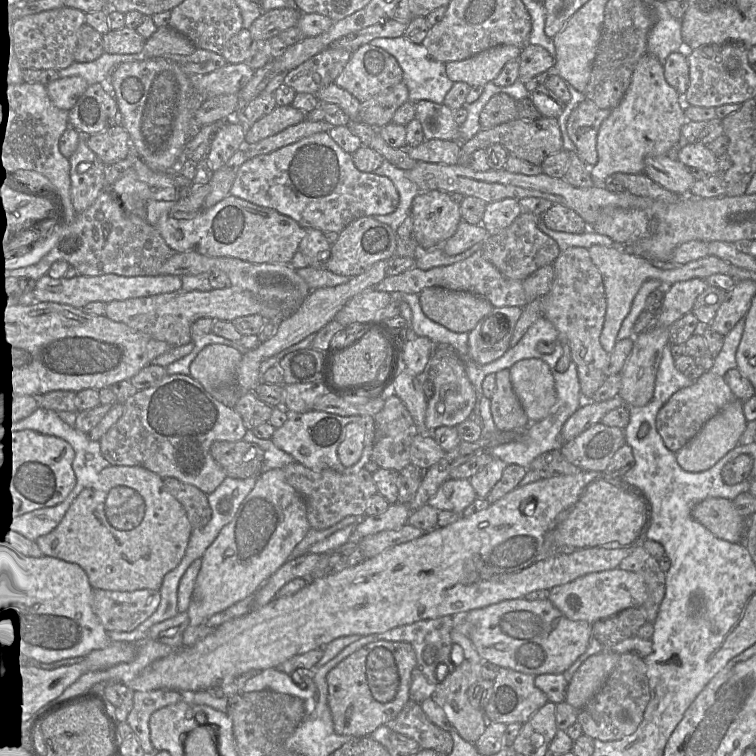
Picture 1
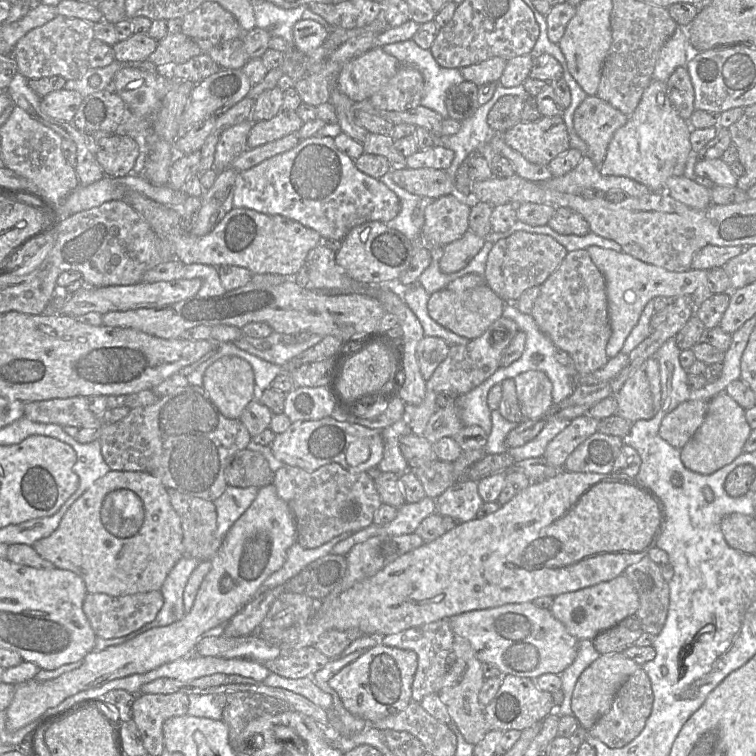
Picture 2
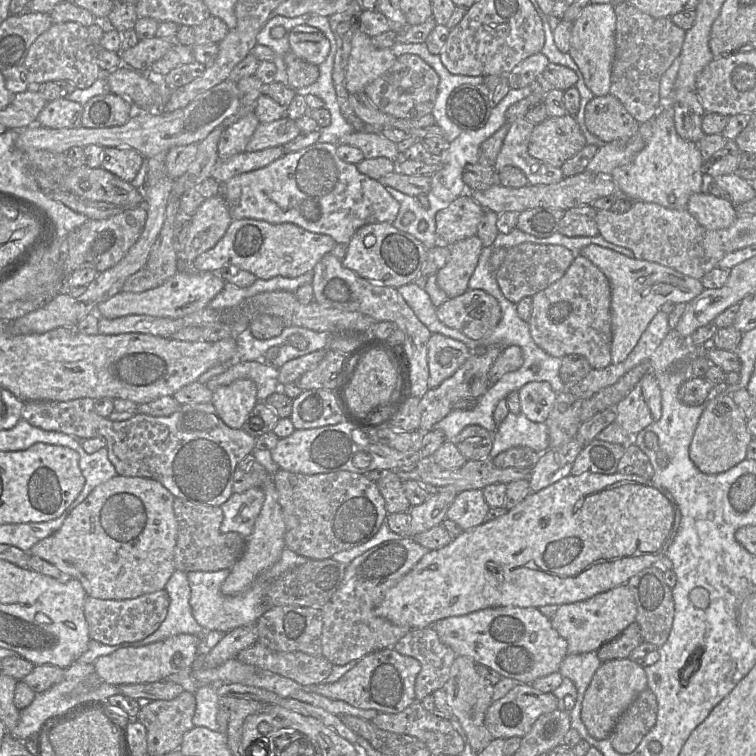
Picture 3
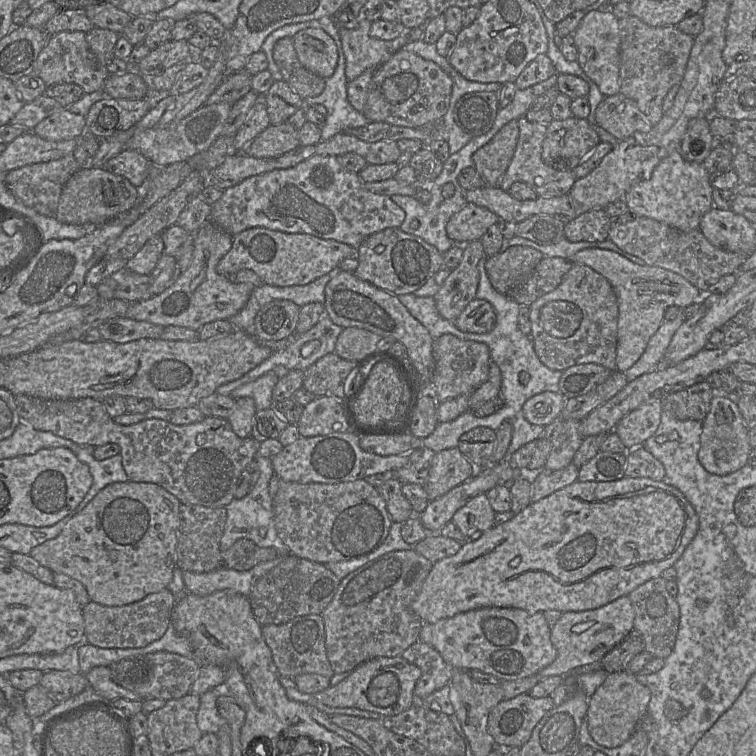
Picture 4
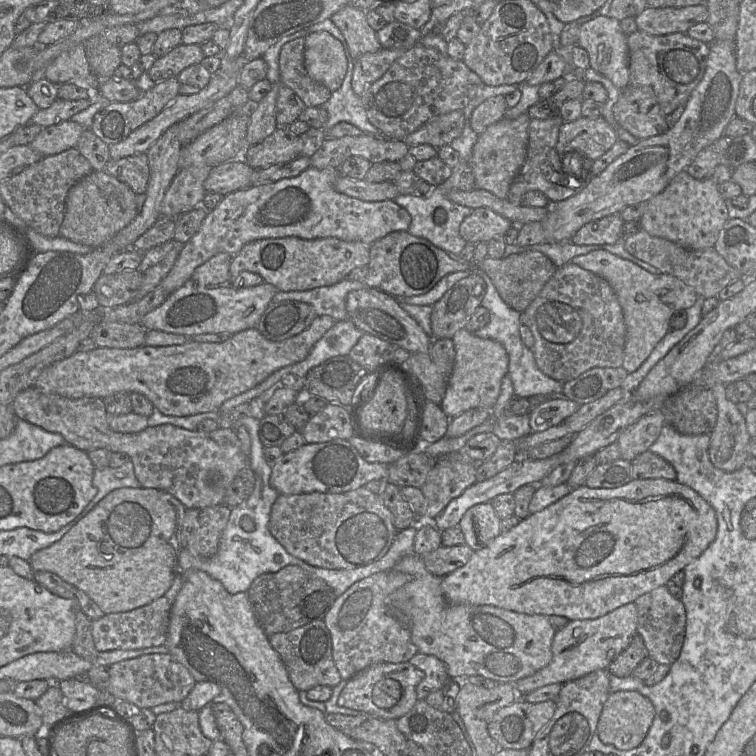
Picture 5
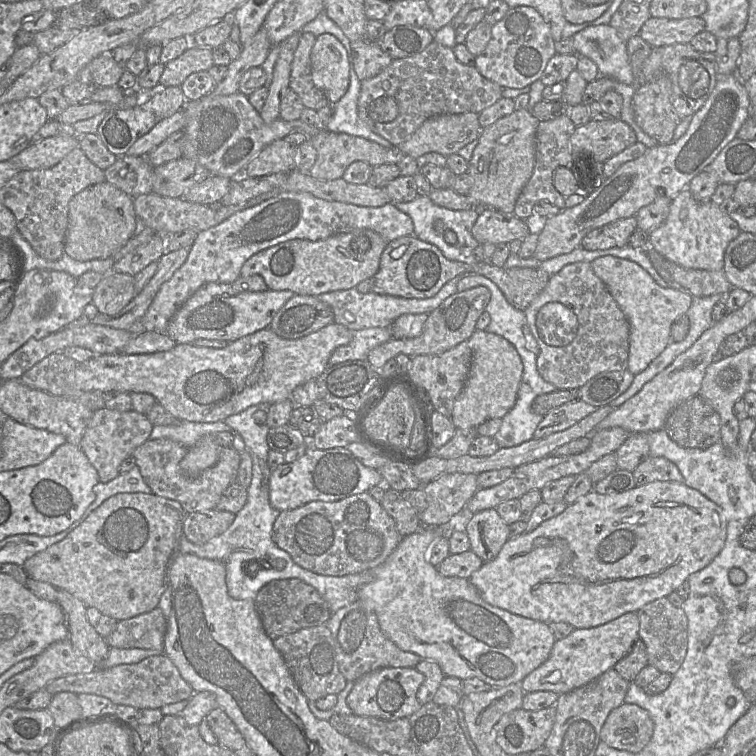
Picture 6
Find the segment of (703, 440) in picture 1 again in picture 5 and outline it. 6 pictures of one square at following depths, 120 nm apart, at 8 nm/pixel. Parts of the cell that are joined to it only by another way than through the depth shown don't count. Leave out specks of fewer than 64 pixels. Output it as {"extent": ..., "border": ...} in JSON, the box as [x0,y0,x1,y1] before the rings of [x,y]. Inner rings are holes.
{"extent":[709,383,751,472],"border":[[[715,383],[710,388],[716,400],[717,421],[709,435],[709,459],[714,467],[726,472],[734,472],[746,465],[750,459],[751,436],[747,431],[744,410],[741,411],[737,405],[727,399],[726,384]]]}

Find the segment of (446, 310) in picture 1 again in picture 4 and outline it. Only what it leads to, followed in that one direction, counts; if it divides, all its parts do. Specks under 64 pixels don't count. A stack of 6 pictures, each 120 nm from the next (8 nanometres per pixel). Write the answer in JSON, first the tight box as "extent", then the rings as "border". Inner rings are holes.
{"extent":[452,298,496,334],"border":[[[475,298],[452,322],[462,332],[483,334],[493,329],[496,314],[488,301]]]}

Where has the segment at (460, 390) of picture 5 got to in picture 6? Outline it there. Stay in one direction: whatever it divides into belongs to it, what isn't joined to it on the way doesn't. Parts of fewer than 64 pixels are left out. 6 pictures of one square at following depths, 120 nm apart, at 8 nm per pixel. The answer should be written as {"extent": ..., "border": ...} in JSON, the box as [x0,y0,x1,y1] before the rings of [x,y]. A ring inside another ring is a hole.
{"extent":[451,330,523,428],"border":[[[475,330],[467,340],[472,352],[469,374],[456,398],[451,422],[456,428],[477,428],[489,419],[502,419],[515,405],[522,383],[523,363],[515,347],[500,335]]]}

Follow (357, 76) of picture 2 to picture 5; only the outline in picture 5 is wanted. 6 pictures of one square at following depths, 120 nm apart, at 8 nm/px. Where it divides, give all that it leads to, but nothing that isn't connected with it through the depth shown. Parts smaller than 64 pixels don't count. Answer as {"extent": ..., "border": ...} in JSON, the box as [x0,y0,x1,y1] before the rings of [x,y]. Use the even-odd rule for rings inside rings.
{"extent":[330,4,382,59],"border":[[[348,4],[335,12],[330,19],[345,37],[353,59],[382,48],[376,31],[366,19],[366,11]]]}

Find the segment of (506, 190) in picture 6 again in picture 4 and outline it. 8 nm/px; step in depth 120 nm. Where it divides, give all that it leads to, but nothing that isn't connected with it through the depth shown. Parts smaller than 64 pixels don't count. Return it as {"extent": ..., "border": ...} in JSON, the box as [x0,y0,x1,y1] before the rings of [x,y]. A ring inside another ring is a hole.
{"extent":[473,120,519,187],"border":[[[517,120],[505,124],[484,146],[473,154],[473,167],[490,187],[500,187],[519,138]]]}

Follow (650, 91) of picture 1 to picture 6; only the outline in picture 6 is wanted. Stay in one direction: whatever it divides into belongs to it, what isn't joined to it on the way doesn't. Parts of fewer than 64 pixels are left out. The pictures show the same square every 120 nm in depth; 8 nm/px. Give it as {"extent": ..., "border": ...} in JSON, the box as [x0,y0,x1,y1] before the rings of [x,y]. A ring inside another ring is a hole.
{"extent":[649,188,741,271],"border":[[[686,188],[671,201],[666,220],[649,233],[650,247],[685,268],[723,271],[725,250],[741,233],[738,224],[714,201],[698,202]]]}

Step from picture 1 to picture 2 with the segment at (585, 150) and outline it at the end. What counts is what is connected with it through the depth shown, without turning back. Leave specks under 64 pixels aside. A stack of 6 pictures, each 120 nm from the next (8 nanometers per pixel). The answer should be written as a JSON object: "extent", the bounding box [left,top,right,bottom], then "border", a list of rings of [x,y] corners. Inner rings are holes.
{"extent":[573,96,628,166],"border":[[[588,96],[576,109],[573,126],[587,144],[588,157],[600,166],[614,133],[628,121],[628,116],[597,96]]]}

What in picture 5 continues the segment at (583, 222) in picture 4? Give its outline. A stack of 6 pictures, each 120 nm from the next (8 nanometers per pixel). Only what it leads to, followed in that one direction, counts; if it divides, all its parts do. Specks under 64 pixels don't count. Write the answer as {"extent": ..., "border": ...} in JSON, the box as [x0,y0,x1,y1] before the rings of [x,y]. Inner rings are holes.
{"extent":[570,214,624,245],"border":[[[612,214],[583,225],[570,239],[576,245],[615,244],[622,239],[624,220]]]}

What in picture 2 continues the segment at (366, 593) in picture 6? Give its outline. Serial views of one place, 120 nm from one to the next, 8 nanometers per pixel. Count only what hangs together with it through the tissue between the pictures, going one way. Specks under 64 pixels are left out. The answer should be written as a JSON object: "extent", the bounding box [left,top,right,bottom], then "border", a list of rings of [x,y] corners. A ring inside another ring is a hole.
{"extent":[448,602,579,680],"border":[[[532,602],[510,603],[464,612],[450,617],[448,621],[456,636],[469,641],[478,660],[496,666],[502,675],[510,674],[533,680],[546,673],[560,675],[574,662],[577,655],[579,640],[567,631],[564,624],[557,620],[549,609],[540,608]]]}

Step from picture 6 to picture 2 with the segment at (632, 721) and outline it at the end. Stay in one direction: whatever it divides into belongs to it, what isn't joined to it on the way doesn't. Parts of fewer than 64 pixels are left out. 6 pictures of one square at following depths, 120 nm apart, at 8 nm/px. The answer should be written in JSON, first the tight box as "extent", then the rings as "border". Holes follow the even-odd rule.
{"extent":[571,652,639,730],"border":[[[624,652],[601,654],[590,664],[579,676],[571,698],[573,715],[580,725],[589,730],[602,715],[608,712],[618,689],[639,667]]]}

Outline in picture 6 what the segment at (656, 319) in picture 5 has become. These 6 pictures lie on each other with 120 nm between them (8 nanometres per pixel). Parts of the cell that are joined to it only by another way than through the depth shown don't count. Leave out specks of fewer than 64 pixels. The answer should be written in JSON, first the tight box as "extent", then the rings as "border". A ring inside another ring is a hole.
{"extent":[591,256,693,375],"border":[[[604,256],[594,259],[591,266],[628,320],[630,335],[627,369],[637,375],[666,348],[672,324],[689,310],[693,296],[675,282],[668,283],[671,287],[661,287],[647,271],[628,259]]]}

